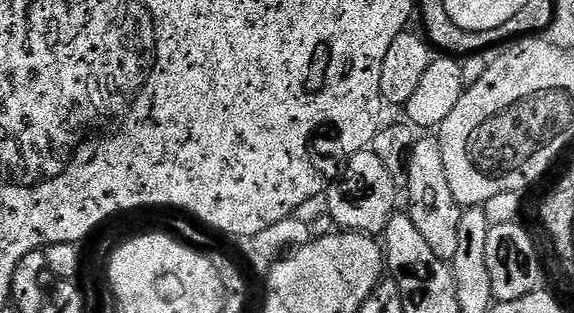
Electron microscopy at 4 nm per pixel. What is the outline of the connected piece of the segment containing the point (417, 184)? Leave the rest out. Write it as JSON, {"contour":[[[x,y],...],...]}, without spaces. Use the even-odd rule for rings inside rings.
{"contour":[[[426,134],[423,140],[413,141],[407,166],[408,184],[405,195],[410,195],[408,211],[416,230],[424,234],[432,254],[437,260],[451,261],[456,254],[456,245],[460,242],[460,218],[462,205],[452,198],[452,189],[448,187],[448,174],[444,174],[444,154],[440,154],[440,142],[433,135]]]}

